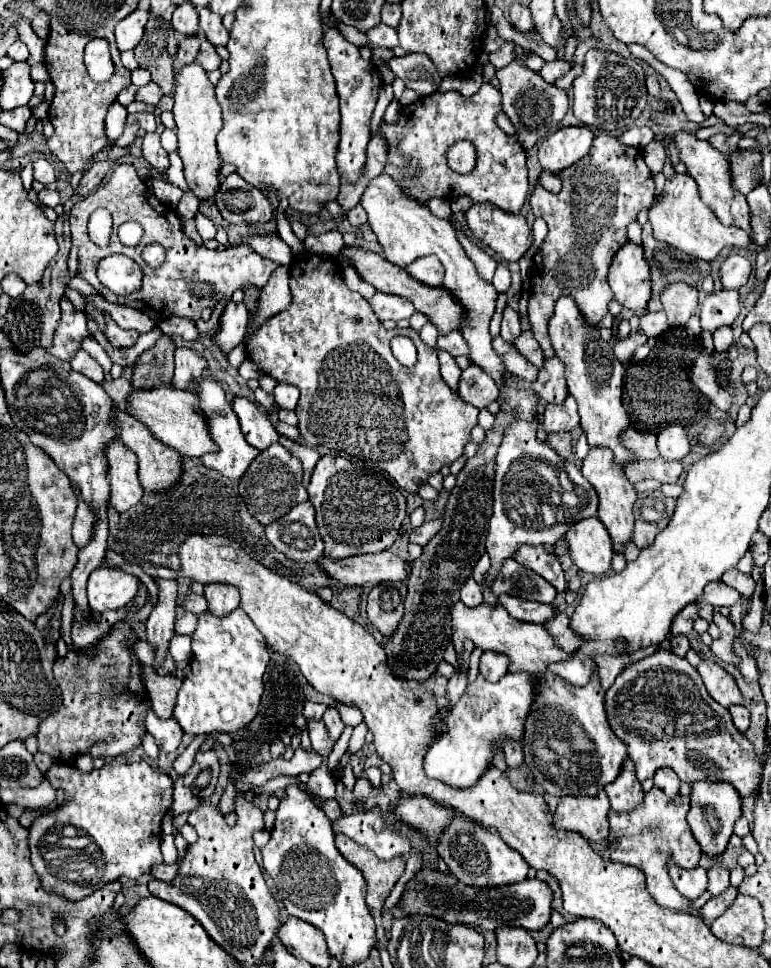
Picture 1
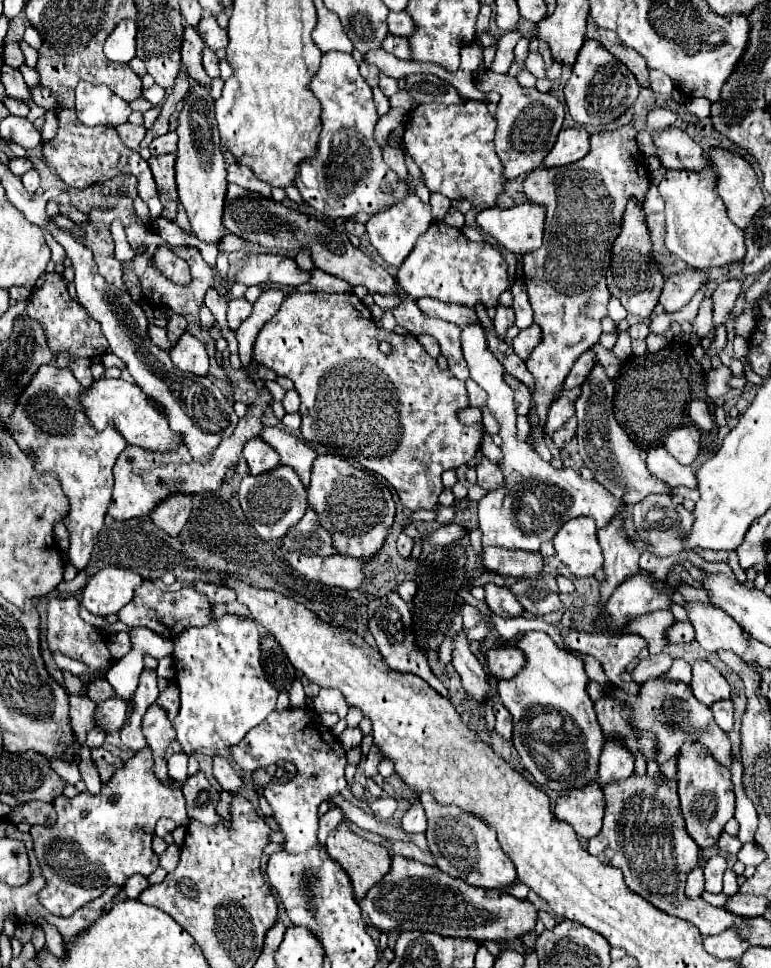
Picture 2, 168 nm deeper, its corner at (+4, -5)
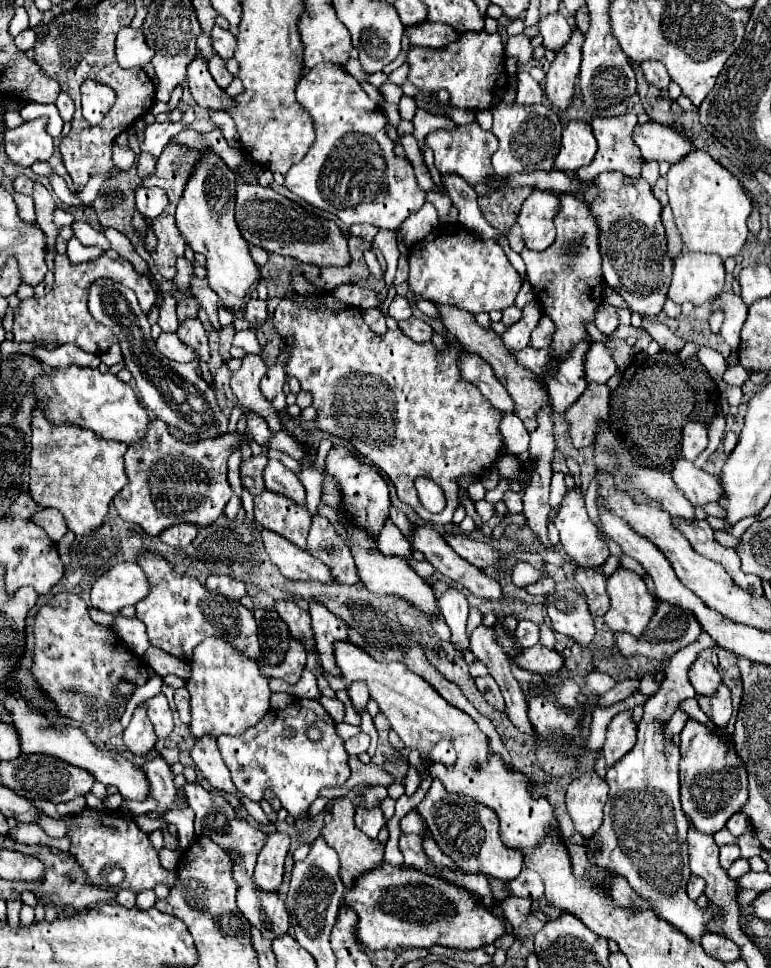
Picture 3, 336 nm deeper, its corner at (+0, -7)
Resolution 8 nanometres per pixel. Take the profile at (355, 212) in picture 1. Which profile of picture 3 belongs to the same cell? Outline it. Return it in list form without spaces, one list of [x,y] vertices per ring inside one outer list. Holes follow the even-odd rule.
[[[351,225],[349,233],[355,235],[355,237],[359,237],[359,239],[363,239],[365,243],[371,243],[373,237],[377,235],[377,229],[373,225]]]

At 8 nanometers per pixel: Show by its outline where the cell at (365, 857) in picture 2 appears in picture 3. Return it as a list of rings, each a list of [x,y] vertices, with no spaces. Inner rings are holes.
[[[335,799],[335,803],[331,803],[329,807],[329,813],[325,815],[325,825],[321,829],[321,835],[325,837],[327,845],[333,847],[339,855],[339,861],[341,861],[341,869],[339,869],[339,875],[341,875],[341,881],[343,885],[349,889],[355,885],[355,881],[371,871],[373,867],[379,867],[381,861],[383,861],[383,849],[385,845],[383,843],[377,843],[375,839],[367,837],[353,821],[353,815],[355,815],[355,805],[349,801],[349,799]]]

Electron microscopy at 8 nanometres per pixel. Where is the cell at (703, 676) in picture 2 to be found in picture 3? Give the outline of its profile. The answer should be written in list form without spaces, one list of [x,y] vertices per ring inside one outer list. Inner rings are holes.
[[[699,657],[689,669],[689,681],[695,687],[697,695],[713,697],[721,685],[721,675],[709,661]]]

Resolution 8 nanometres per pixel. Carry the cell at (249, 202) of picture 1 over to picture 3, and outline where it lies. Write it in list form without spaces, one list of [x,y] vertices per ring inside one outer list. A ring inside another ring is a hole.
[[[239,183],[237,185],[237,207],[235,219],[241,235],[249,245],[257,245],[269,253],[283,257],[293,257],[301,263],[317,267],[347,267],[351,263],[351,253],[347,237],[331,219],[317,215],[303,215],[303,209],[291,199],[279,195],[271,187],[259,183]]]

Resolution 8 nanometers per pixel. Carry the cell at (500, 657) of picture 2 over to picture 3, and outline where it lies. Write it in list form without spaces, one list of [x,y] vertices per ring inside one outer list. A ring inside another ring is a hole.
[[[537,643],[537,645],[517,653],[515,665],[525,671],[533,671],[533,673],[549,673],[549,671],[557,671],[557,667],[563,665],[563,659],[557,651],[551,651],[551,649],[543,647],[541,643]]]

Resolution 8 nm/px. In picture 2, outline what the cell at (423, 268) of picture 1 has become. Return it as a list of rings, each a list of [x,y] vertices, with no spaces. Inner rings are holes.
[[[433,221],[431,227],[417,239],[413,253],[409,253],[399,267],[397,281],[415,301],[421,297],[433,297],[465,307],[475,307],[479,303],[485,307],[497,307],[499,295],[511,287],[507,263],[499,249],[485,241],[467,239],[463,231],[449,227],[445,221]]]

